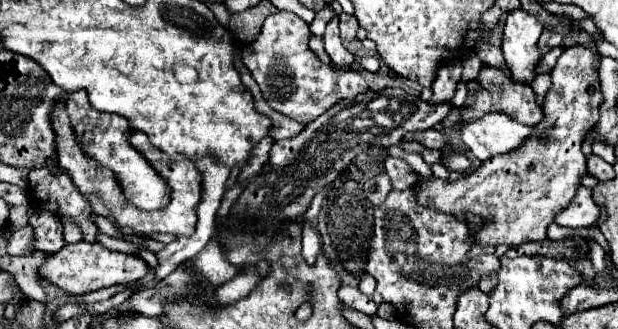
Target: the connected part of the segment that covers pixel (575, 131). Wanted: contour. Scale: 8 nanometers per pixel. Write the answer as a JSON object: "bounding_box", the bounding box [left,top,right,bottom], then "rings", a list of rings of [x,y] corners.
{"bounding_box":[411,47,601,247],"rings":[[[567,47],[551,71],[553,89],[549,89],[543,101],[543,121],[533,127],[533,133],[537,135],[505,155],[495,155],[483,161],[481,167],[465,179],[451,183],[437,177],[417,175],[415,185],[411,185],[415,203],[451,215],[467,227],[467,213],[483,217],[483,225],[477,233],[469,235],[471,241],[481,247],[517,247],[527,241],[543,241],[555,215],[575,199],[581,179],[589,175],[581,143],[599,117],[601,91],[597,65],[595,47]]]}

